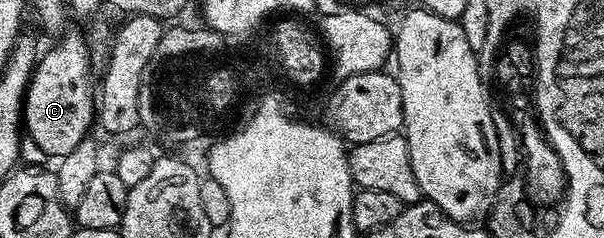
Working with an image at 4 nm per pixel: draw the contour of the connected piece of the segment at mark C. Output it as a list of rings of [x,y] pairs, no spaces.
[[[67,32],[58,39],[51,51],[35,63],[31,85],[23,99],[23,126],[26,137],[48,159],[58,160],[72,154],[83,139],[92,133],[97,118],[97,94],[91,90],[91,47],[88,39]]]

